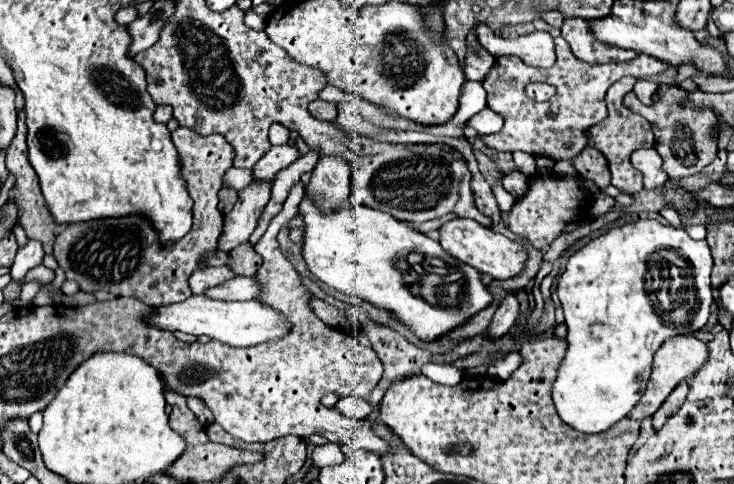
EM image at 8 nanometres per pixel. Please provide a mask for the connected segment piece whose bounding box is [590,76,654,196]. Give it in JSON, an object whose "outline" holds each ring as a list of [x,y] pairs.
{"outline":[[[626,76],[622,80],[614,83],[607,91],[605,101],[607,108],[611,108],[612,118],[608,118],[608,122],[594,126],[592,128],[592,138],[590,138],[590,146],[598,148],[600,152],[604,152],[604,156],[610,162],[610,172],[612,172],[612,184],[622,192],[622,194],[638,194],[642,190],[642,174],[630,164],[630,154],[638,148],[652,148],[654,146],[654,134],[652,134],[652,126],[648,124],[646,118],[642,118],[640,114],[634,114],[632,110],[628,110],[622,102],[624,94],[632,90],[632,86],[636,84],[636,78]]]}

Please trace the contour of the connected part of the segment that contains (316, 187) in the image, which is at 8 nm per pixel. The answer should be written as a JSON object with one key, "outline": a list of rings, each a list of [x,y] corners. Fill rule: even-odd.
{"outline":[[[326,156],[312,170],[308,192],[312,192],[312,200],[320,200],[320,208],[340,208],[342,202],[350,196],[350,176],[352,166],[348,164],[348,160],[340,160],[338,156]]]}

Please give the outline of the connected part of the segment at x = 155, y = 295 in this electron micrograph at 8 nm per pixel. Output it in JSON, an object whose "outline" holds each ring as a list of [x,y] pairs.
{"outline":[[[174,130],[172,132],[174,146],[180,154],[182,164],[182,176],[188,182],[188,192],[194,200],[194,226],[182,240],[174,242],[172,246],[162,246],[158,242],[156,230],[150,226],[150,222],[142,216],[126,216],[126,218],[110,218],[110,220],[90,220],[80,224],[70,224],[62,234],[56,236],[54,242],[54,258],[60,268],[64,268],[66,278],[78,282],[82,292],[94,294],[96,290],[106,290],[116,296],[132,296],[142,300],[148,306],[164,306],[182,302],[192,296],[192,290],[188,286],[188,278],[194,270],[204,268],[200,262],[202,254],[208,250],[216,250],[218,236],[222,234],[222,214],[218,212],[218,190],[222,186],[222,176],[228,168],[232,168],[232,146],[224,140],[224,136],[200,136],[192,130]]]}

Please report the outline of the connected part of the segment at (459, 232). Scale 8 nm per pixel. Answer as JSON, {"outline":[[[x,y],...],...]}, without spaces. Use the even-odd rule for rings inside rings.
{"outline":[[[456,218],[456,220],[446,222],[440,228],[440,244],[456,260],[460,260],[460,262],[476,268],[482,274],[490,274],[490,276],[494,276],[498,280],[508,280],[508,278],[518,276],[524,270],[526,258],[528,258],[526,246],[522,246],[520,242],[508,240],[506,236],[496,234],[490,228],[480,226],[478,222],[466,220],[466,218]]]}

